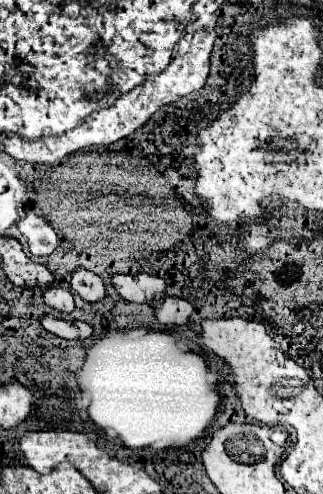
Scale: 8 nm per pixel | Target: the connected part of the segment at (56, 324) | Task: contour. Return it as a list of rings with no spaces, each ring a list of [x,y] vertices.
[[[44,315],[40,323],[46,331],[64,339],[86,339],[92,335],[92,327],[84,321],[66,321],[66,319],[56,319],[52,315]]]

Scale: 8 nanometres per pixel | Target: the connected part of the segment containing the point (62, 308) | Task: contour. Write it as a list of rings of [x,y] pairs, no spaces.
[[[50,287],[44,291],[42,295],[44,303],[60,313],[72,313],[74,311],[74,299],[72,299],[72,293],[68,289],[62,289],[62,287]]]

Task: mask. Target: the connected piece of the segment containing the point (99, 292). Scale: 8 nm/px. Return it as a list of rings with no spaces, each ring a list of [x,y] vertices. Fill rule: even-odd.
[[[74,269],[70,287],[74,293],[78,293],[84,301],[90,301],[90,303],[102,301],[106,295],[102,279],[96,277],[96,273],[92,273],[88,269]]]

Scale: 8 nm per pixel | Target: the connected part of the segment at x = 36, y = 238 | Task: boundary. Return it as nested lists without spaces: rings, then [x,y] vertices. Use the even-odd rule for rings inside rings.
[[[32,211],[24,217],[24,237],[28,241],[28,251],[34,255],[52,255],[60,241],[50,223]]]

